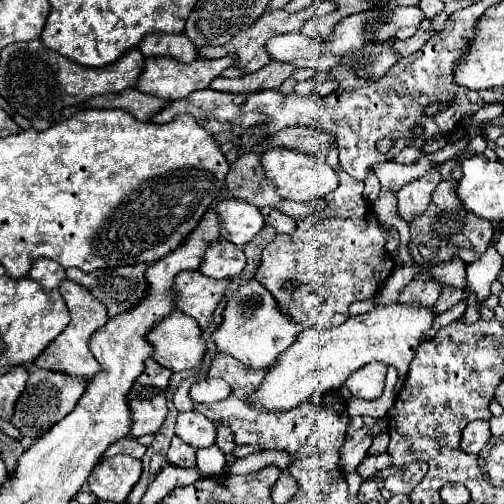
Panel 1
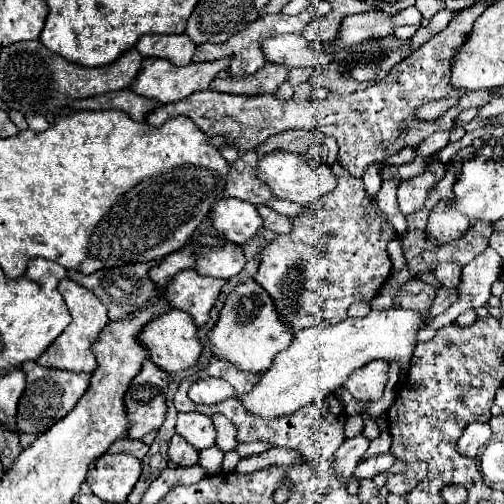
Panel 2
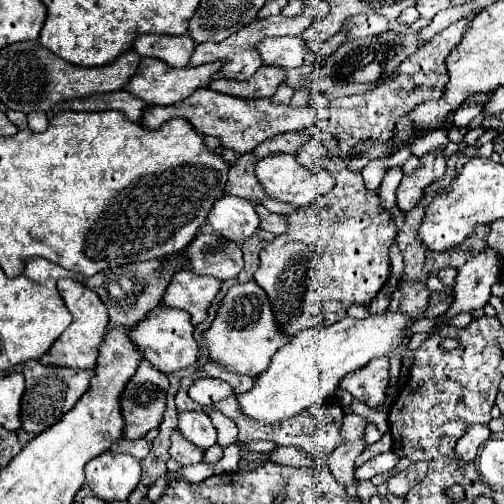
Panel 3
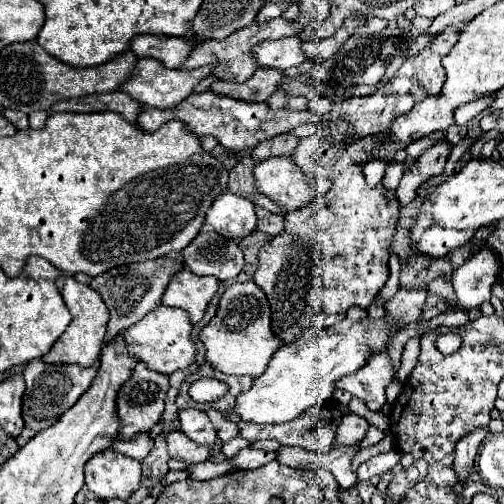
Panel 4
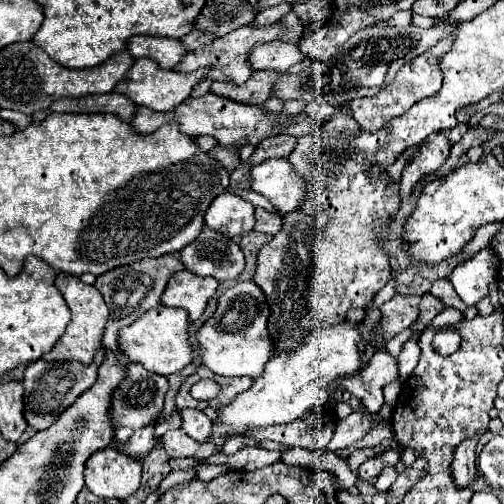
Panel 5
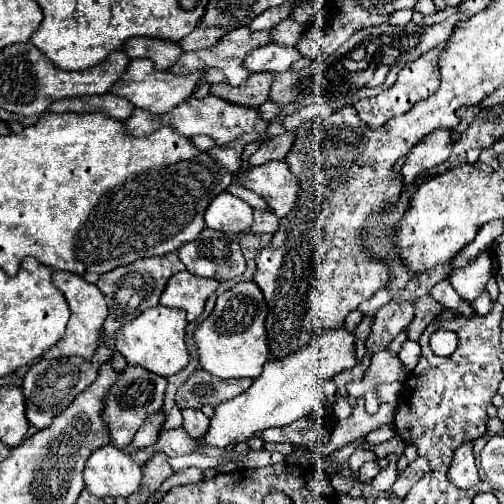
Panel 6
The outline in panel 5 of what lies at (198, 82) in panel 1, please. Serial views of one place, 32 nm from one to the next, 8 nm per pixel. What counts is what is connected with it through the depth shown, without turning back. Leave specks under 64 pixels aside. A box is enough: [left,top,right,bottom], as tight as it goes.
[114,58,208,112]

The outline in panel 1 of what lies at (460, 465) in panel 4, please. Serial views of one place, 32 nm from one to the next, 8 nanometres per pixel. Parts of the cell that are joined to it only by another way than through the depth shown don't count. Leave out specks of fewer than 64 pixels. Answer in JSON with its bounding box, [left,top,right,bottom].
[460,420,492,454]

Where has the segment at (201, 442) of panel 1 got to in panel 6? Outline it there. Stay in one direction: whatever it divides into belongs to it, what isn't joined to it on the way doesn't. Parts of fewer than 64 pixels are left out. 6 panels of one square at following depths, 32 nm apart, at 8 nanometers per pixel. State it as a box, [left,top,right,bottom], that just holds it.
[182,410,210,440]

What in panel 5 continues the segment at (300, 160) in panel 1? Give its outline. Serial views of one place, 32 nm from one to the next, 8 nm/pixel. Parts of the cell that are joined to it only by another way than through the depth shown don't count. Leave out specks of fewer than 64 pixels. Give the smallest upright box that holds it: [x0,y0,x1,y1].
[252,158,306,214]

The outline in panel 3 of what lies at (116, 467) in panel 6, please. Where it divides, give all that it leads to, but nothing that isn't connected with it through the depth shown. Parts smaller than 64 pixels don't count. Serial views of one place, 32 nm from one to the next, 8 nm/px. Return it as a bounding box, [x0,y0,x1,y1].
[86,452,140,502]

